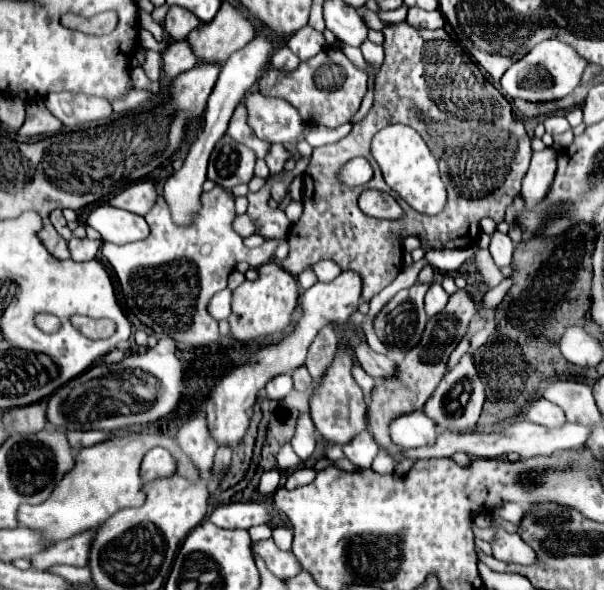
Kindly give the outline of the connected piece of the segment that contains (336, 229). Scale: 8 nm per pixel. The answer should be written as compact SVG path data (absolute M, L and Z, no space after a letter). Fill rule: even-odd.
M407 21L391 23L383 27L385 35L385 61L381 65L381 71L375 79L375 103L371 111L365 115L363 121L355 123L351 133L343 137L341 141L325 147L313 149L311 163L305 171L305 187L303 187L303 215L297 223L291 225L289 231L289 257L283 261L283 269L287 269L291 275L299 275L303 269L315 265L321 259L335 261L341 269L355 271L363 281L363 299L369 303L379 291L383 291L389 283L401 272L403 266L403 249L401 239L403 235L415 235L421 239L423 245L431 249L463 249L471 247L479 239L479 221L483 217L491 217L497 223L505 219L505 209L513 203L515 195L521 191L521 179L529 169L531 161L531 139L523 127L513 115L511 115L511 103L481 75L479 67L473 63L473 59L447 35L445 29L429 30L415 29ZM403 123L413 127L421 133L425 143L443 143L443 147L433 147L431 153L439 161L441 177L447 187L447 207L437 217L427 217L412 209L399 196L395 195L398 203L405 211L403 221L372 220L365 217L365 213L357 205L357 197L365 189L379 189L387 191L387 183L383 181L383 175L379 171L379 165L375 159L371 159L371 139L375 133L379 133L383 127ZM353 157L365 157L371 161L375 175L367 185L361 187L345 187L337 183L335 175L339 167L343 167Z

